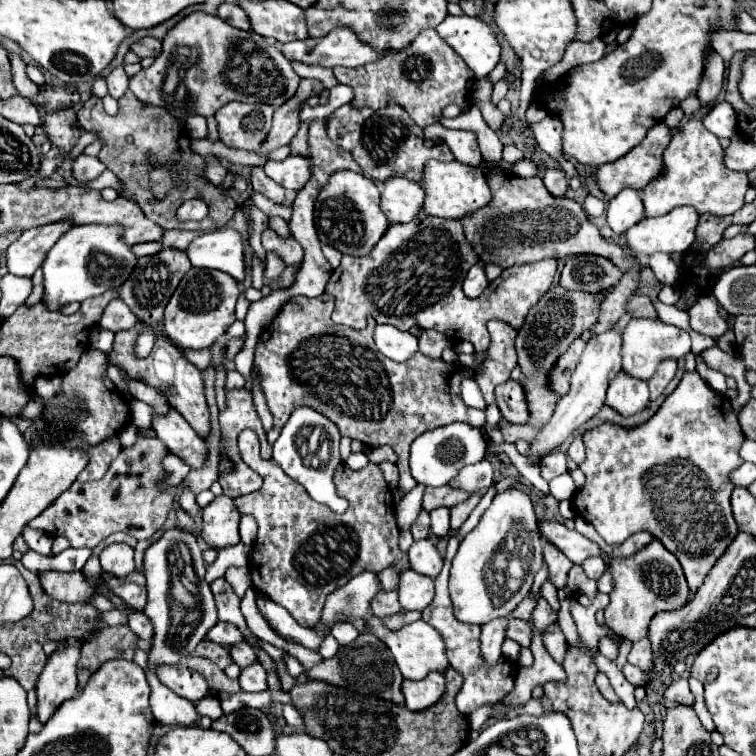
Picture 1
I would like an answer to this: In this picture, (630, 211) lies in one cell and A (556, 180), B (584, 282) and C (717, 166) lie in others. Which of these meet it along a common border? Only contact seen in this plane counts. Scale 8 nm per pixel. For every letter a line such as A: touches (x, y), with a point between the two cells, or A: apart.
A: apart
B: apart
C: touches (642, 204)

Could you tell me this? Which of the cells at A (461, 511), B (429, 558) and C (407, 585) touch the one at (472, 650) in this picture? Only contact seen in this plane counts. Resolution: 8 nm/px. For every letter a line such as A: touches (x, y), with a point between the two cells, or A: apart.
A: touches (469, 514)
B: touches (441, 568)
C: touches (433, 596)

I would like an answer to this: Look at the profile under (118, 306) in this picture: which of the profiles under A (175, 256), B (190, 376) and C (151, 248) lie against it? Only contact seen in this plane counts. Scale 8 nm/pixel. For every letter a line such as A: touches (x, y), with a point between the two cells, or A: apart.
A: touches (129, 308)
B: touches (128, 329)
C: apart

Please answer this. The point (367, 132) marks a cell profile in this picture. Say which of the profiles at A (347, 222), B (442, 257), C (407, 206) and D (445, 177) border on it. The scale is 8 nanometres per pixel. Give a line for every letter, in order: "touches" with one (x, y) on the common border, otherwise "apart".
A: touches (371, 178)
B: apart
C: touches (401, 177)
D: touches (436, 160)

